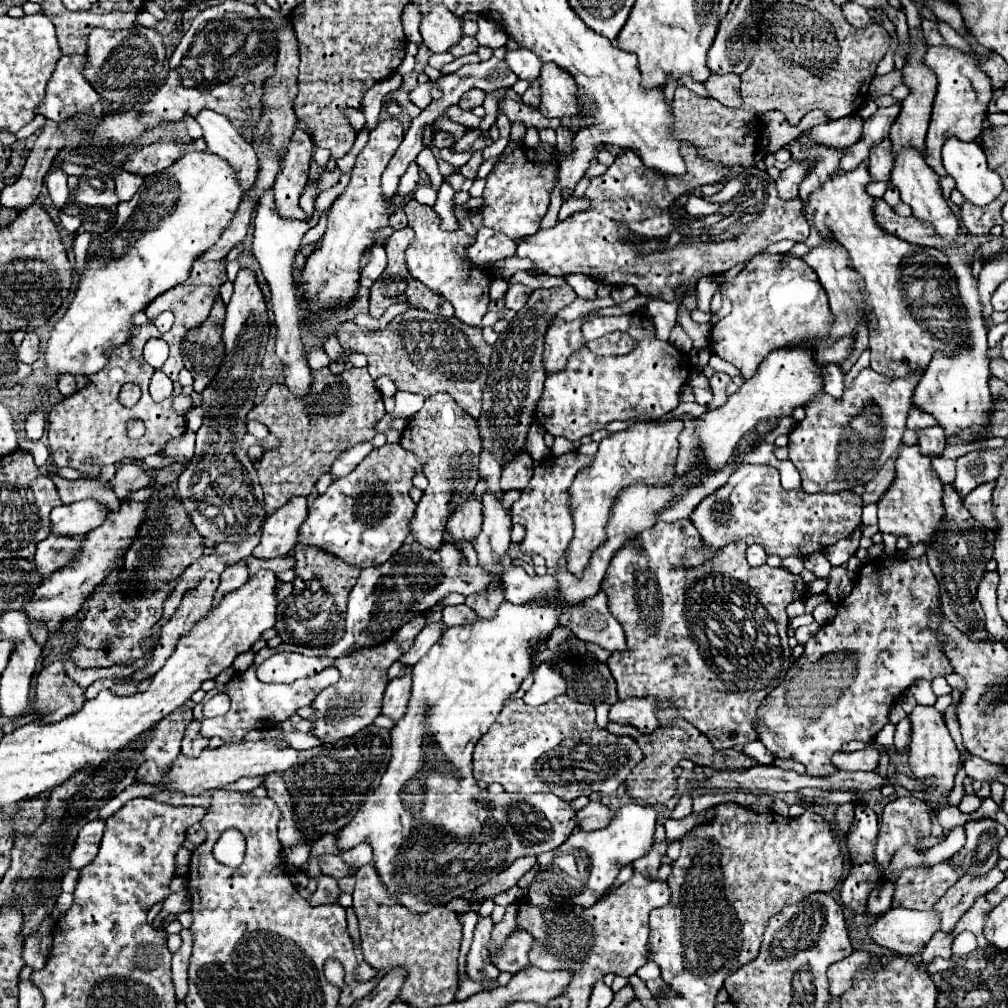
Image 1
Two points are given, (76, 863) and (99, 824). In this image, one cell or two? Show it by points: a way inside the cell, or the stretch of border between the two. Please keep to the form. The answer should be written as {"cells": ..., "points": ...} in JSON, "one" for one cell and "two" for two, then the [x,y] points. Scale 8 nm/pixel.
{"cells":"one","points":[[83,835]]}

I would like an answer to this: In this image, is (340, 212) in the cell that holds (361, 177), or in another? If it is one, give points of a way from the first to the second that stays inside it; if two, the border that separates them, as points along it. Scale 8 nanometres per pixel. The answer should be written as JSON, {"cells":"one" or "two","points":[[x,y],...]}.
{"cells":"one","points":[[348,195]]}

